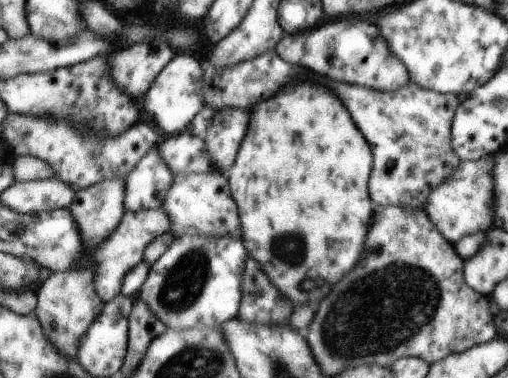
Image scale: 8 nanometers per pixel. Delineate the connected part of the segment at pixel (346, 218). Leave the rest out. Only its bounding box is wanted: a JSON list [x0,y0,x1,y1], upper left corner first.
[226,79,374,303]

